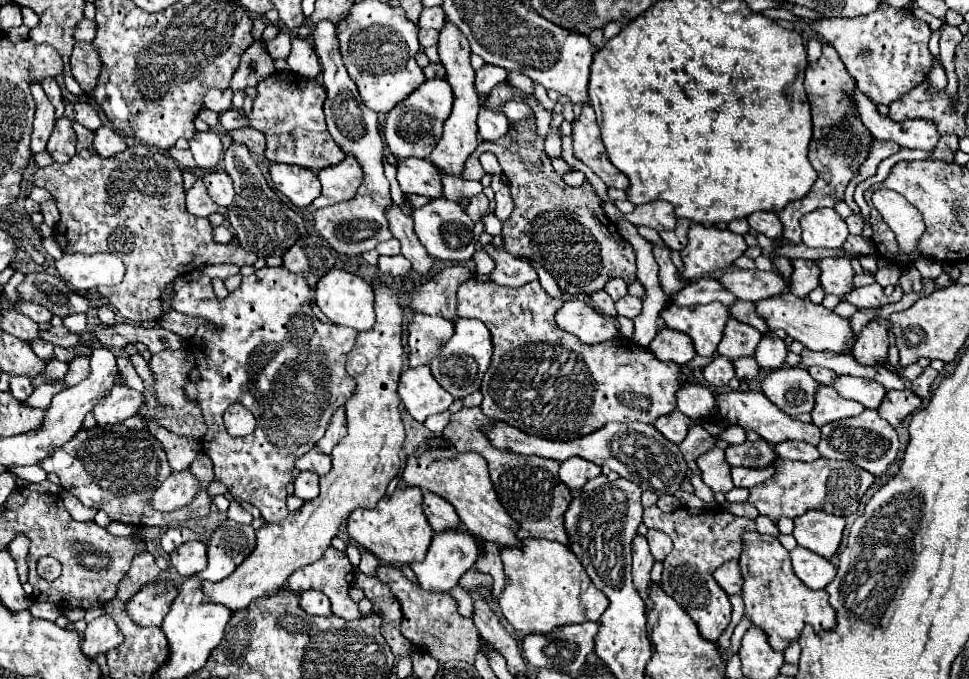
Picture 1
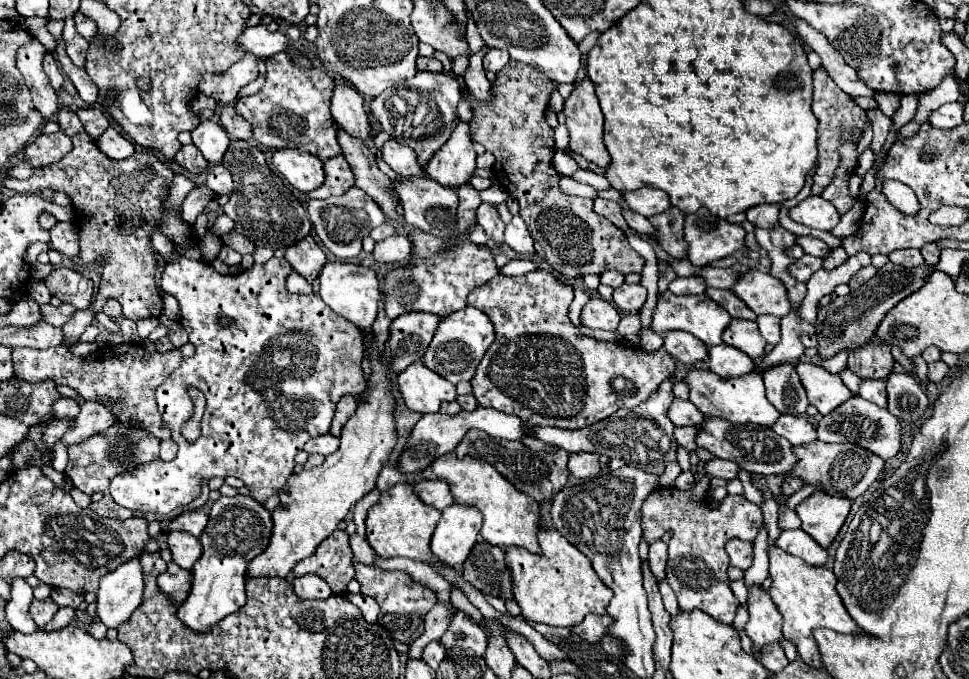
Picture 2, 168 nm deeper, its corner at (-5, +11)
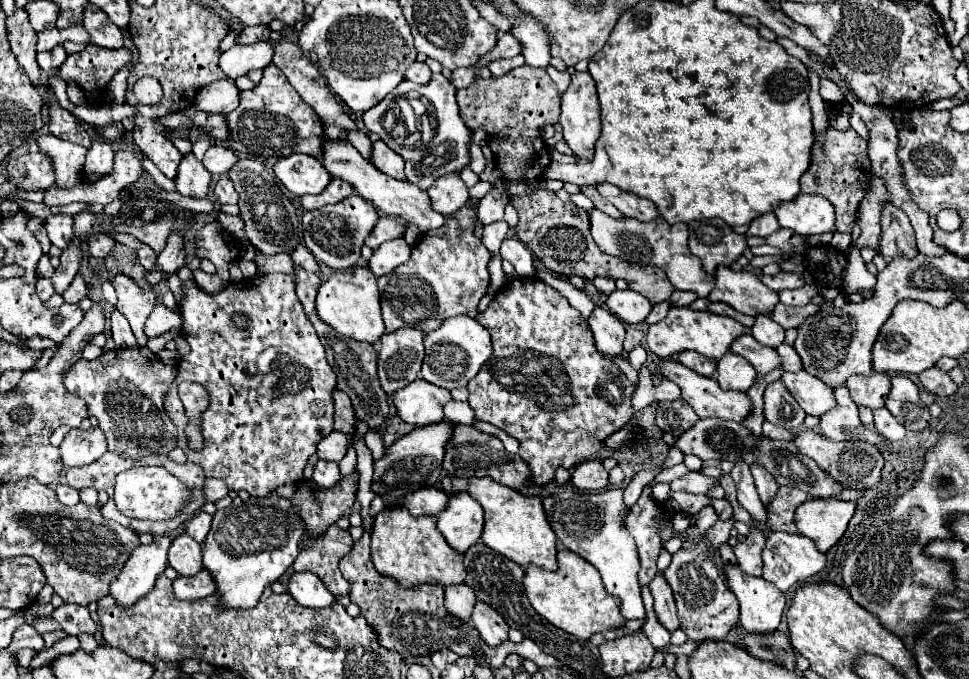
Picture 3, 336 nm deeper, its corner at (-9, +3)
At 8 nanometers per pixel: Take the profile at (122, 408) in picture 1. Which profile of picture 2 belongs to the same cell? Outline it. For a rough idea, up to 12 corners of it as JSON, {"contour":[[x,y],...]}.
{"contour":[[90,400],[80,408],[64,446],[102,434],[114,422],[104,404]]}

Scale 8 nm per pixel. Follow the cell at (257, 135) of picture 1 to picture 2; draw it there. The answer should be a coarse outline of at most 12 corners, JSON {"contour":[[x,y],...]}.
{"contour":[[232,106],[220,108],[220,126],[238,140],[250,138],[250,124]]}

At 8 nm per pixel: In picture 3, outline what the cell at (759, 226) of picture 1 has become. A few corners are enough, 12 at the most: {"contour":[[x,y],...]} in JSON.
{"contour":[[774,212],[750,222],[750,236],[768,236],[780,230]]}

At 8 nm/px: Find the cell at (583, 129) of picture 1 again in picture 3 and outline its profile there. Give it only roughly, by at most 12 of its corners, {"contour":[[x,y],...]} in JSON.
{"contour":[[588,72],[562,94],[564,140],[592,160],[600,104]]}

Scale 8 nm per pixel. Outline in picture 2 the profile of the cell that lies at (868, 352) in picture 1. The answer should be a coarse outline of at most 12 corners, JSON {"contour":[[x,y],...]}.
{"contour":[[876,338],[848,356],[860,380],[886,380],[894,358]]}

